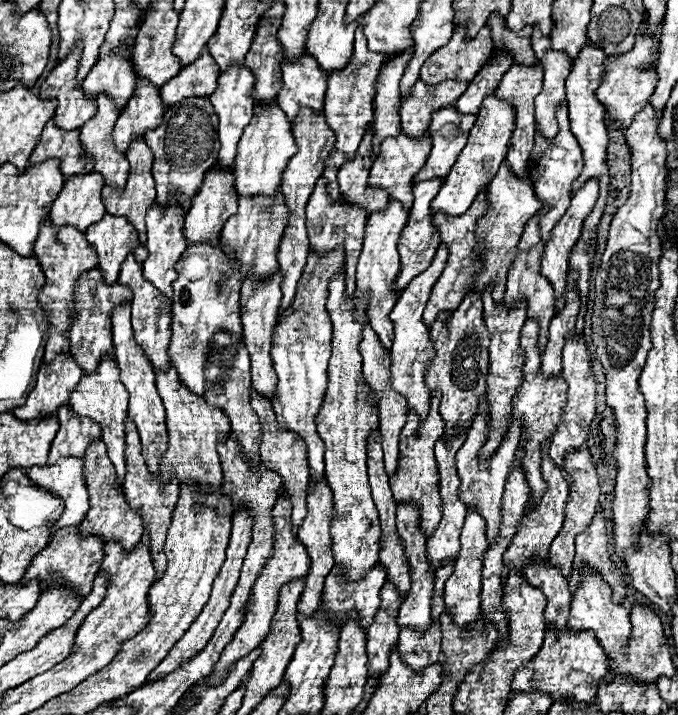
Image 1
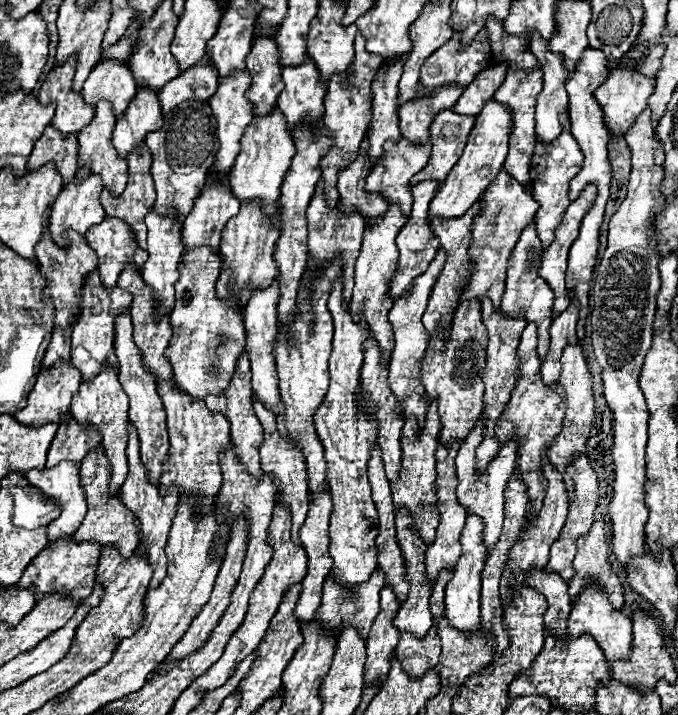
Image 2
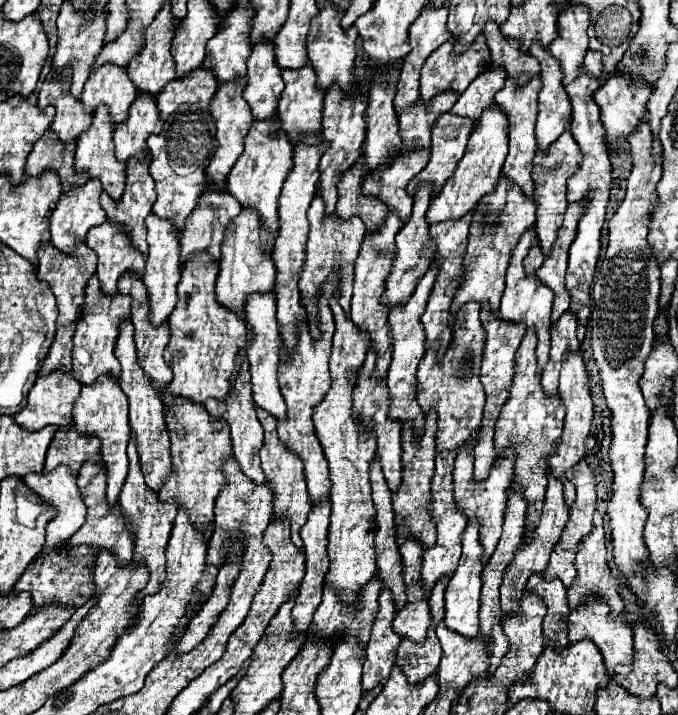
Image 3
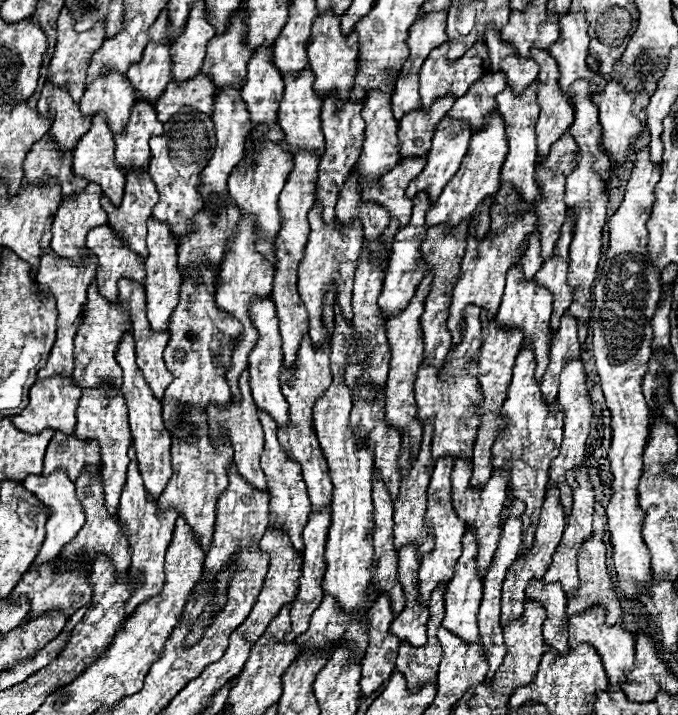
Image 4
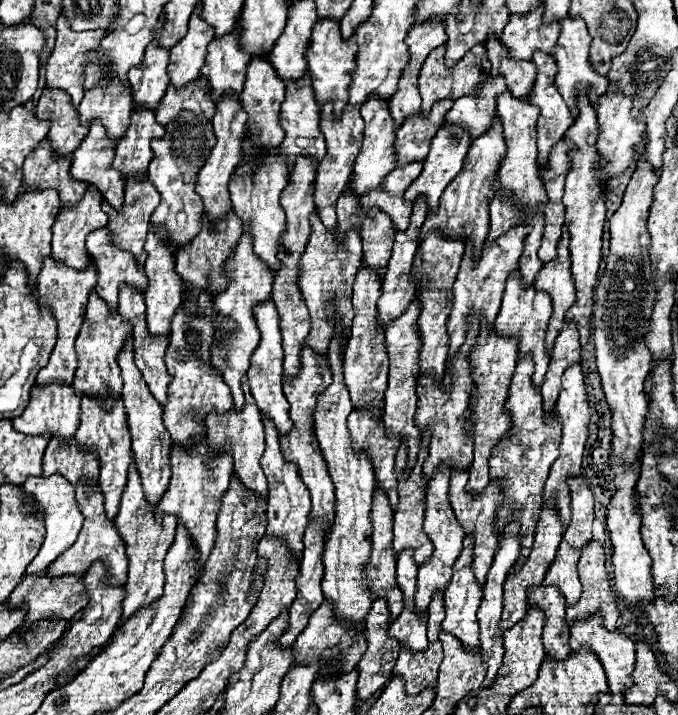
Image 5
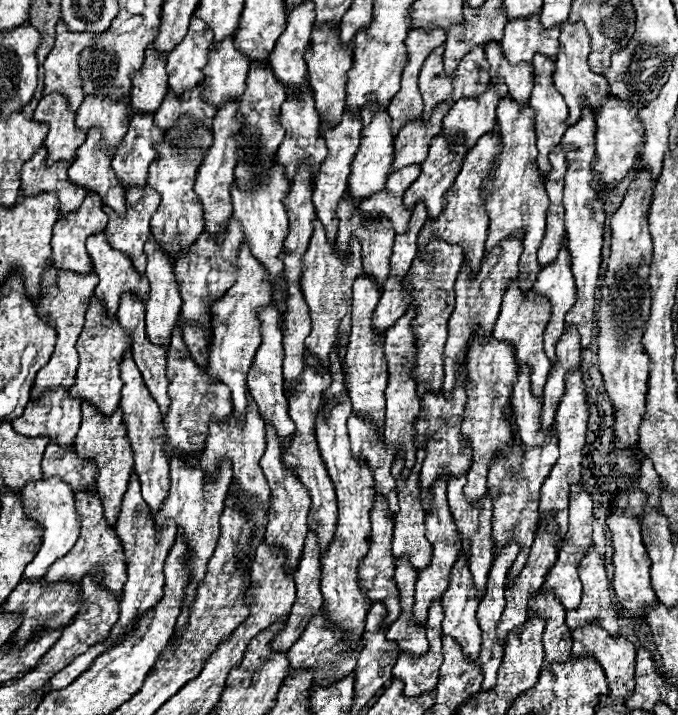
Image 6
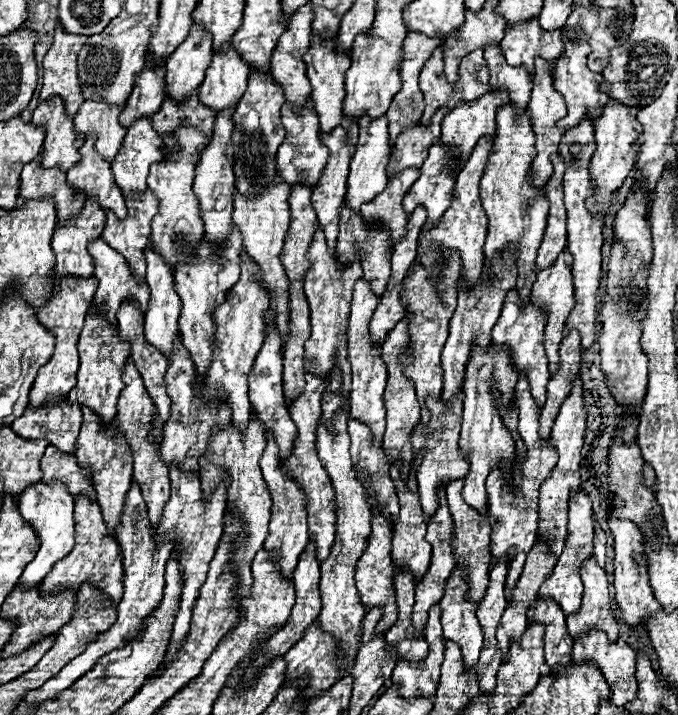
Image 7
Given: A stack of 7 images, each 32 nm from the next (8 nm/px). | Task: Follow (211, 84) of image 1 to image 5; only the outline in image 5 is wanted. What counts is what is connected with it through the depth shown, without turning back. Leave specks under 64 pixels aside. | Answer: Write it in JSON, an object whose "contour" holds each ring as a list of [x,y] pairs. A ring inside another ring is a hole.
{"contour":[[[200,76],[198,80],[182,86],[182,88],[172,88],[172,84],[168,86],[164,98],[160,100],[158,108],[156,108],[156,120],[166,126],[170,124],[180,110],[188,108],[200,116],[214,116],[214,102],[208,96],[210,94],[210,84],[204,76]]]}

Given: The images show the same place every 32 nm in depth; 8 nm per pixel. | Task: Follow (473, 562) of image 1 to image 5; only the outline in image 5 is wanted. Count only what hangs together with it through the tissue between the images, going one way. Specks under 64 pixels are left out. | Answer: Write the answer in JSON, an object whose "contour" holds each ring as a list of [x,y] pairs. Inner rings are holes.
{"contour":[[[472,536],[464,538],[464,548],[460,558],[454,564],[454,576],[448,584],[448,588],[444,590],[444,608],[446,608],[446,618],[442,622],[442,630],[454,634],[460,642],[464,642],[466,648],[476,648],[480,646],[480,638],[478,638],[478,620],[476,620],[476,612],[482,600],[482,586],[476,582],[476,576],[472,574]]]}

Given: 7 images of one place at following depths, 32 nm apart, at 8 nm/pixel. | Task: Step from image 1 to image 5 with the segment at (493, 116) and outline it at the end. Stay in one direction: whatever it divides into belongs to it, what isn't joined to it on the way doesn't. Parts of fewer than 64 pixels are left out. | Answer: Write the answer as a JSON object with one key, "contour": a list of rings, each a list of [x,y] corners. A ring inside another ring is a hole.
{"contour":[[[494,116],[488,132],[484,132],[472,140],[470,150],[464,158],[462,170],[452,180],[452,184],[448,184],[448,188],[444,190],[438,210],[428,212],[426,222],[422,224],[422,240],[424,240],[426,232],[430,232],[432,228],[440,228],[448,238],[456,238],[456,240],[460,238],[464,242],[472,240],[474,248],[476,248],[476,260],[480,258],[480,248],[488,236],[490,226],[487,200],[496,192],[496,180],[498,180],[496,172],[500,168],[504,152],[506,152],[506,142],[504,142],[502,122],[498,116]]]}

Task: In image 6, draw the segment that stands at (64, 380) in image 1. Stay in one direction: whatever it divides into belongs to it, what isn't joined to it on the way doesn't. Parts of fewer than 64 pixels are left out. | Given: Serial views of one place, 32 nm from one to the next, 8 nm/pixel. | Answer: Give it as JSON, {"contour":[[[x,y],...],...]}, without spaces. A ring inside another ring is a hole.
{"contour":[[[56,388],[56,390],[46,390],[44,396],[40,396],[38,400],[32,400],[24,414],[16,420],[12,420],[12,428],[24,436],[32,436],[32,438],[40,438],[40,436],[48,436],[50,440],[56,440],[60,446],[72,446],[76,432],[80,428],[80,400],[70,396],[70,390],[66,388]]]}

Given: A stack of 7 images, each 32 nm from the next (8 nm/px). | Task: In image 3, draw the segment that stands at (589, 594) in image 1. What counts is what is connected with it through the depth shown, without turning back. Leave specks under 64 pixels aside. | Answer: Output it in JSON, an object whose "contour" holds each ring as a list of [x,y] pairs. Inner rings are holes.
{"contour":[[[588,596],[584,600],[584,604],[568,616],[568,638],[570,638],[570,642],[590,638],[600,648],[610,676],[614,676],[616,664],[632,662],[632,628],[630,628],[630,624],[624,620],[622,614],[618,618],[610,618],[610,606],[596,596]]]}

